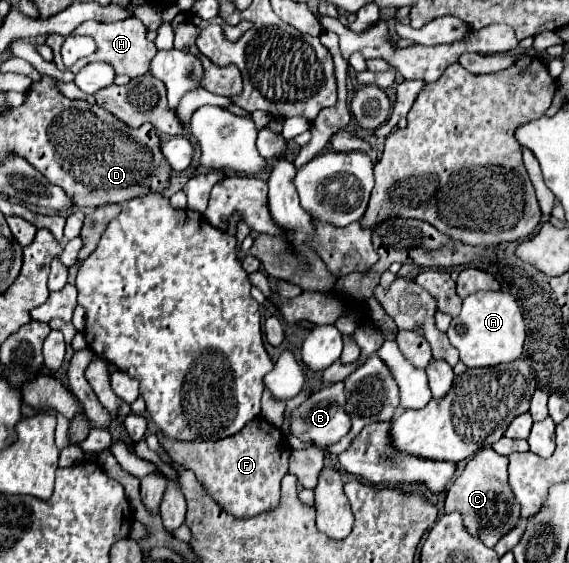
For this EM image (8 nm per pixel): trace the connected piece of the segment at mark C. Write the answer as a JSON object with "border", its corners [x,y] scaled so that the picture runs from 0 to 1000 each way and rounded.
{"border":[[[868,798],[840,801],[815,837],[801,847],[784,876],[784,911],[805,908],[812,929],[830,954],[840,954],[854,972],[868,972],[893,943],[900,943],[914,925],[914,897],[893,861],[893,812],[868,805]]]}

